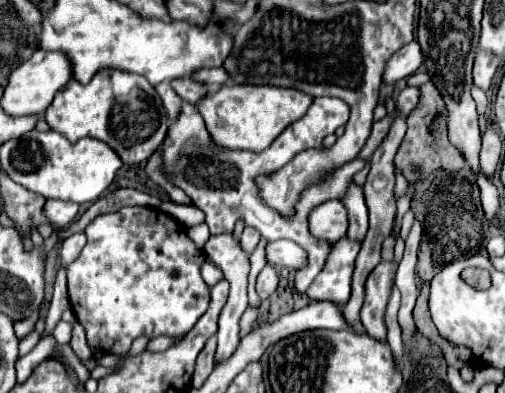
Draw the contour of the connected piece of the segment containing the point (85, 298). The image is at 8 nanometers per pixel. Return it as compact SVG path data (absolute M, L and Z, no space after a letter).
M121 207L115 213L95 217L87 229L87 245L77 261L67 267L69 301L77 321L87 331L93 351L121 355L137 337L183 337L209 307L209 287L201 277L203 251L187 237L187 227L175 217L153 207Z

